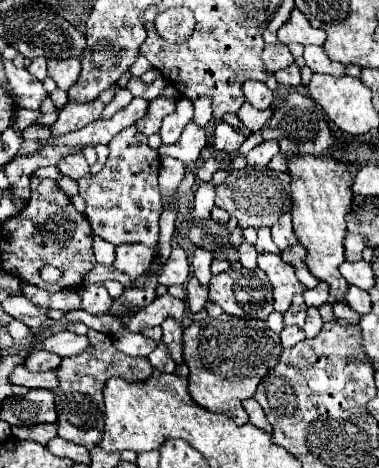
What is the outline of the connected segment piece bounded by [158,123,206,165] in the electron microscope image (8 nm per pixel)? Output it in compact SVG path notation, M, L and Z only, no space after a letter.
M188 123L184 127L184 133L180 137L178 143L174 145L160 145L160 153L162 155L170 155L178 161L182 161L184 165L192 165L200 159L200 153L202 149L206 147L206 133L204 129L196 127L194 123Z

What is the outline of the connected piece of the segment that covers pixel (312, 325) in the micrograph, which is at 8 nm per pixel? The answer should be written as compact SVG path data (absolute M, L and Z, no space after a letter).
M310 307L310 309L308 309L308 315L306 315L306 325L304 325L306 337L316 337L316 333L320 331L320 327L322 327L320 313L318 313L316 307Z

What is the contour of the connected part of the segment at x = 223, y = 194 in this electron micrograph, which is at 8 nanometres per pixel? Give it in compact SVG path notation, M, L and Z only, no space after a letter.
M244 167L240 171L232 171L222 185L216 189L216 205L228 211L230 217L238 221L240 229L272 229L272 225L286 213L292 211L292 191L290 191L292 175L276 173L268 167L252 169Z

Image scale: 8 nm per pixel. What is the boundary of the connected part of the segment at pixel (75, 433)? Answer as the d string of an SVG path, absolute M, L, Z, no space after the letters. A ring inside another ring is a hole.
M88 331L88 339L92 345L88 351L62 359L58 367L60 387L54 389L54 401L58 411L58 435L92 449L100 443L104 433L104 401L102 401L102 387L108 377L124 377L128 381L144 381L152 375L152 365L146 357L130 357L122 351L114 349L110 333Z

